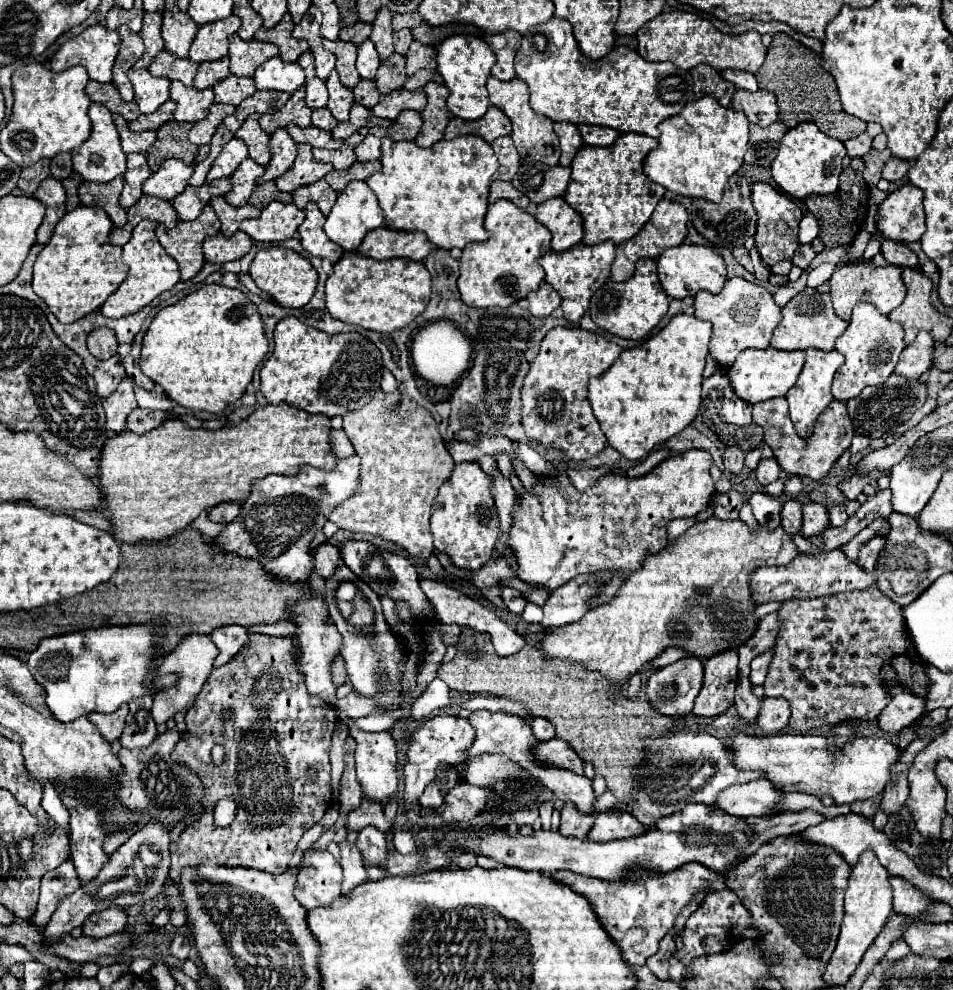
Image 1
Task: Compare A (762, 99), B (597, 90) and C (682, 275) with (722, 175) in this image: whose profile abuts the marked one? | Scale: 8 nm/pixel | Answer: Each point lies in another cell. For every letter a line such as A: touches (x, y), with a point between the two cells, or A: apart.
A: touches (742, 111)
B: touches (672, 116)
C: apart

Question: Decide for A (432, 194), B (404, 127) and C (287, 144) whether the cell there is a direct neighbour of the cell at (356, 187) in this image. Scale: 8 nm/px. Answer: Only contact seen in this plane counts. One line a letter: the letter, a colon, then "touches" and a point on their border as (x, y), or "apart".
A: touches (377, 201)
B: apart
C: apart

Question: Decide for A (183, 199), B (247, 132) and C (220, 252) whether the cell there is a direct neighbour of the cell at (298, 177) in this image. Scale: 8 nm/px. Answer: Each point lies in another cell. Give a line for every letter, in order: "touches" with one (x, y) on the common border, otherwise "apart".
A: apart
B: apart
C: apart

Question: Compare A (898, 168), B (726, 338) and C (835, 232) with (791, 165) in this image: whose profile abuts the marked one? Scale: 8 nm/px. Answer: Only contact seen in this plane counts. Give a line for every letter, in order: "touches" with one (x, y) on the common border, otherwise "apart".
A: apart
B: apart
C: touches (830, 192)

